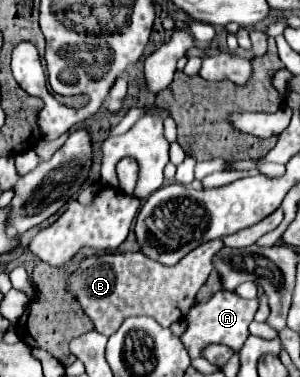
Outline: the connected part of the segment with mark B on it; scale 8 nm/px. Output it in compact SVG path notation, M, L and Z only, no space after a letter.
M221 239L201 243L179 263L167 267L159 261L137 253L101 253L85 257L69 275L67 291L79 301L101 335L113 335L119 325L131 315L149 315L163 327L181 319L193 305L195 295L213 271L213 255L223 247Z

